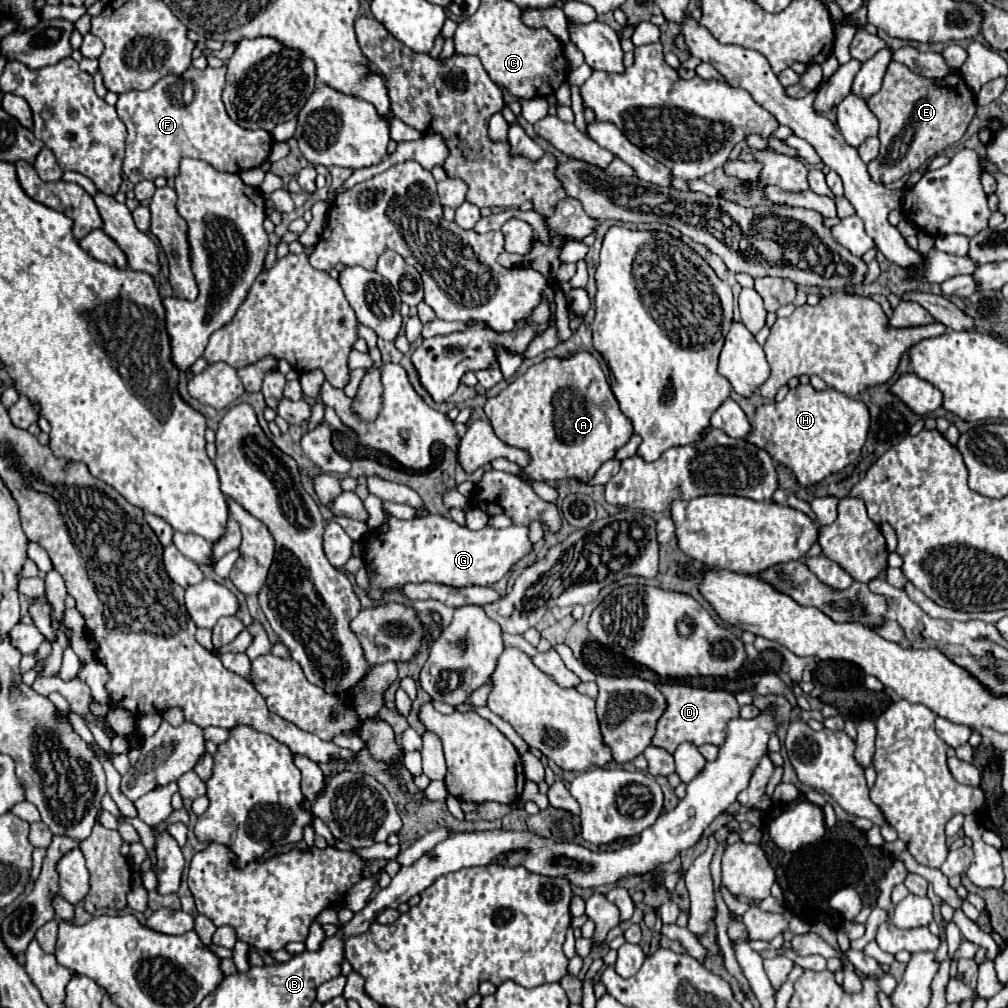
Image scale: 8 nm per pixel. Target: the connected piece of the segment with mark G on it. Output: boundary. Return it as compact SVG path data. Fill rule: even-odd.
M429 515L401 521L389 517L389 531L385 535L367 535L365 563L373 569L373 585L369 587L371 599L381 599L381 589L397 591L403 583L443 583L449 587L493 585L509 573L509 569L527 553L533 551L529 527L511 525L507 529L493 529L485 525L479 531L457 525L455 521Z

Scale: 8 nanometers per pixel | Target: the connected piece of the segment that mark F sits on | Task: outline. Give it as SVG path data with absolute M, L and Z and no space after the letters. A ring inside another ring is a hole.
M189 67L183 75L167 75L159 79L151 89L147 91L129 91L119 95L119 101L115 103L119 119L127 127L127 149L123 159L123 173L131 183L139 181L155 181L157 177L177 177L179 163L183 157L193 157L209 163L221 173L241 173L245 169L259 167L263 161L267 161L271 153L271 135L263 129L249 131L239 127L225 111L221 93L225 89L225 67L213 69L207 67L203 71Z

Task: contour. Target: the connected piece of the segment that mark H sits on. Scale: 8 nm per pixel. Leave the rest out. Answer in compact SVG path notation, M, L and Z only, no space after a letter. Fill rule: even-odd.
M799 385L781 403L775 401L757 407L751 425L753 429L745 441L767 451L775 463L791 469L801 487L811 487L859 457L867 439L869 413L863 401L851 399L835 389L819 393L811 385Z

